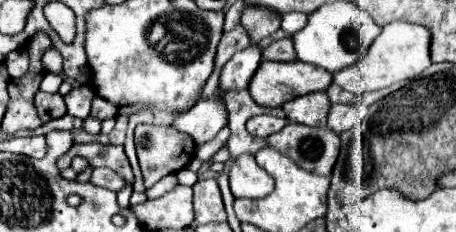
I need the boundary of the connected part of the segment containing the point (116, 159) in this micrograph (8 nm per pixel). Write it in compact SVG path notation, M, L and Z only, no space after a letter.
M90 143L90 145L74 145L66 155L62 155L58 159L58 169L64 171L70 167L70 161L80 155L84 159L90 161L92 167L110 167L112 171L116 171L126 183L134 183L134 175L132 175L132 169L130 169L130 163L124 155L124 147L116 147L116 145L98 145L98 143Z

